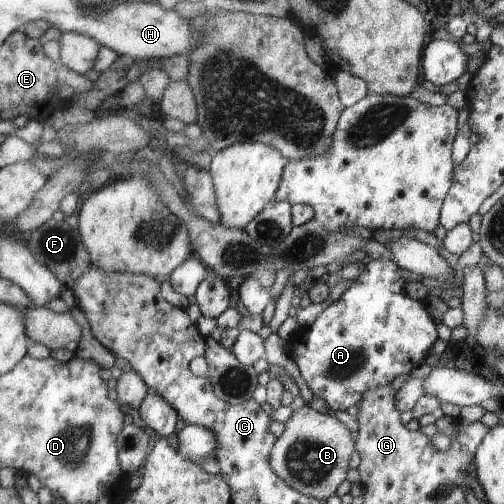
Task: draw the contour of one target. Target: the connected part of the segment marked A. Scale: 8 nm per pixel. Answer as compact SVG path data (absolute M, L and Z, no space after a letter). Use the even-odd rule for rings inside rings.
M372 260L367 264L366 271L361 274L357 280L351 281L351 286L345 291L345 294L343 294L339 300L332 302L318 316L313 324L302 328L299 334L297 334L297 336L290 342L290 354L297 363L304 382L309 384L309 388L314 392L315 397L321 397L323 400L326 400L327 404L334 411L345 411L349 406L353 406L353 404L357 405L370 389L377 389L378 387L390 385L397 376L401 376L401 374L409 374L409 372L413 372L415 368L419 368L419 365L430 355L433 344L439 340L437 323L435 323L431 314L427 312L425 305L421 304L420 300L413 300L411 296L405 294L405 284L407 282L401 276L400 270L400 266L395 261Z

